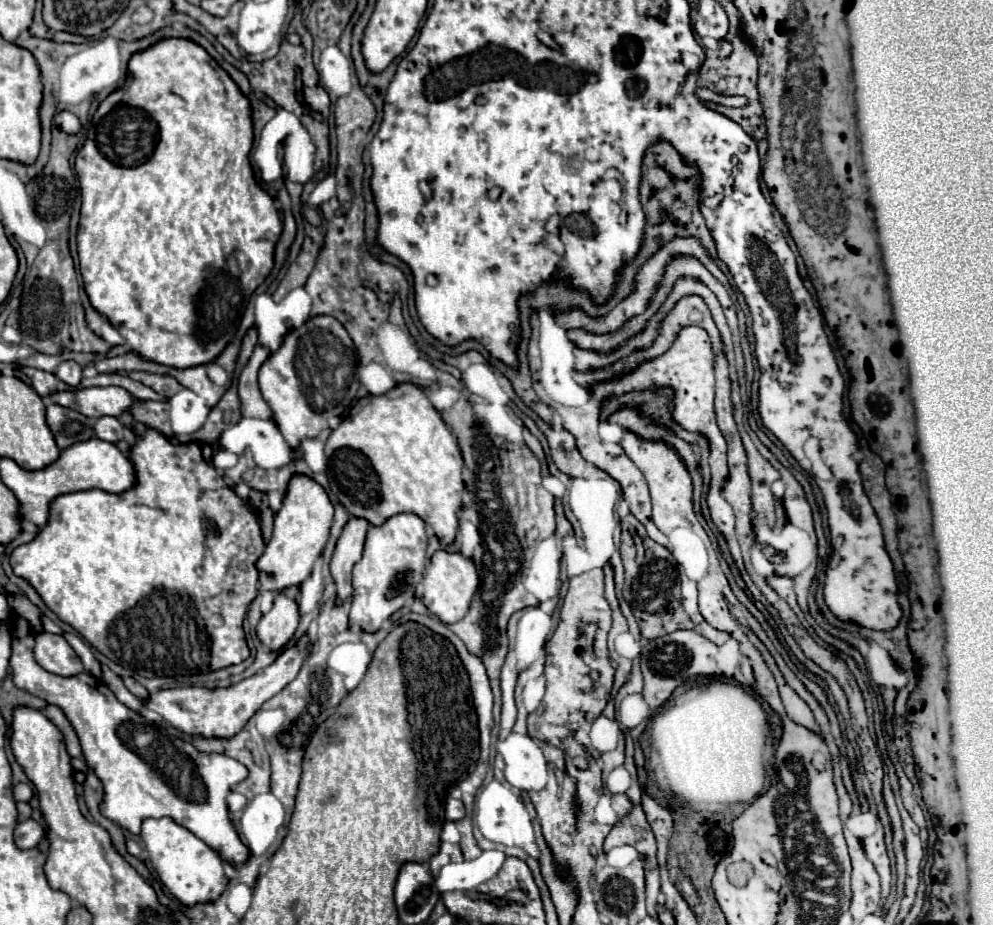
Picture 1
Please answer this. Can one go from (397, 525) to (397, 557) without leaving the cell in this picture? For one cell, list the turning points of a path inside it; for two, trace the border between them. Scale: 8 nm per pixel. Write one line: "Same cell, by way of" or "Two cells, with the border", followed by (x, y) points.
Same cell, by way of (397, 553)

